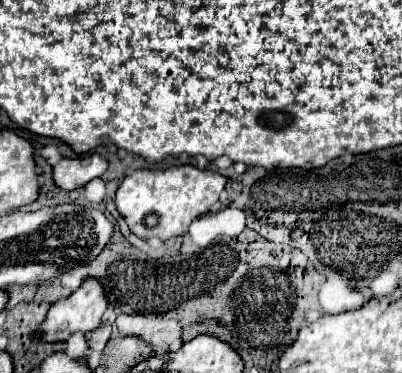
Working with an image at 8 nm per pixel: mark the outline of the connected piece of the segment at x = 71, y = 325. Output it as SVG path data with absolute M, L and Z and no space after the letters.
M85 279L67 299L51 305L47 319L41 325L45 341L65 341L75 331L95 331L101 327L101 317L109 307L107 293L99 279Z

